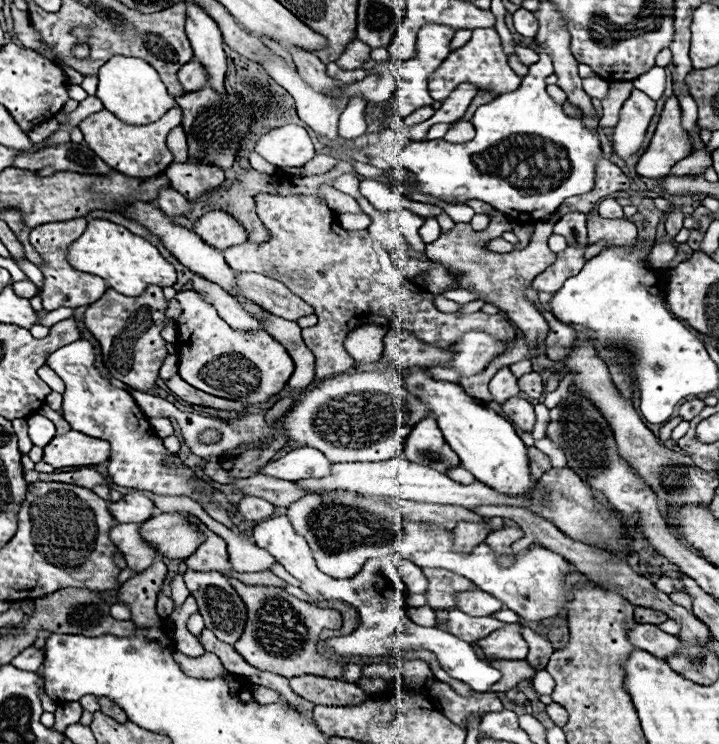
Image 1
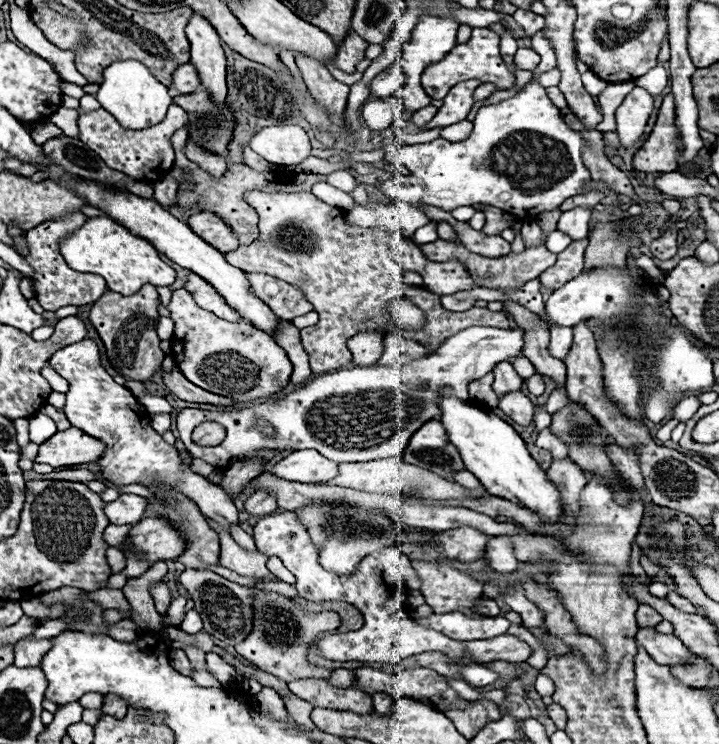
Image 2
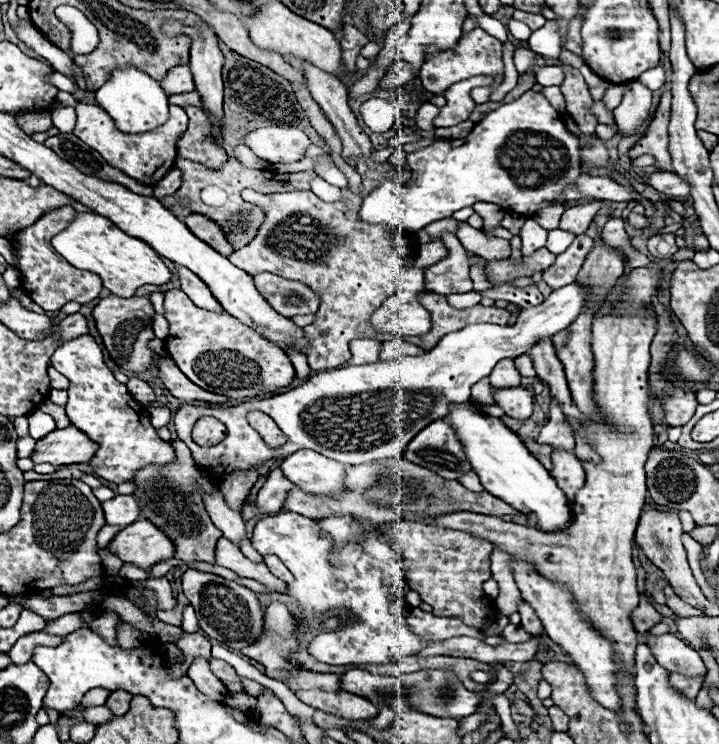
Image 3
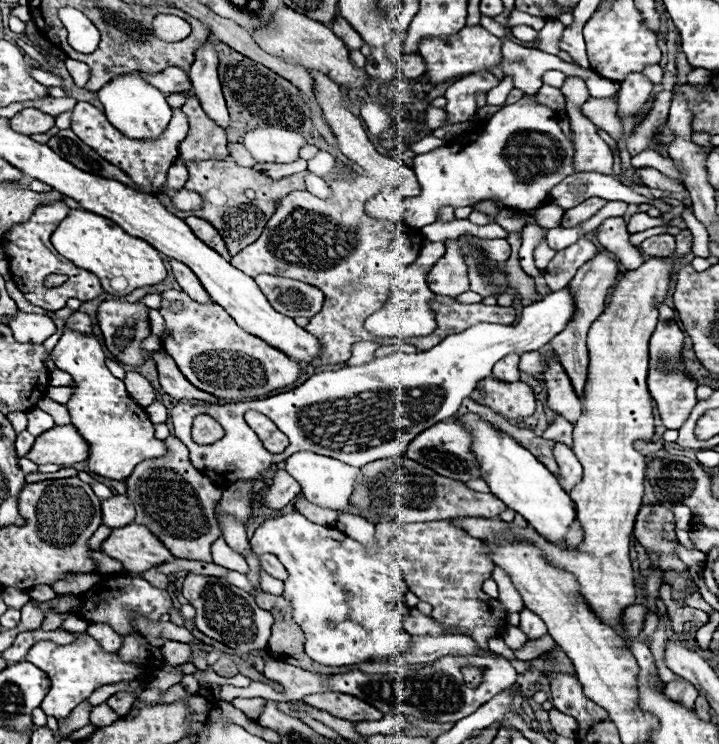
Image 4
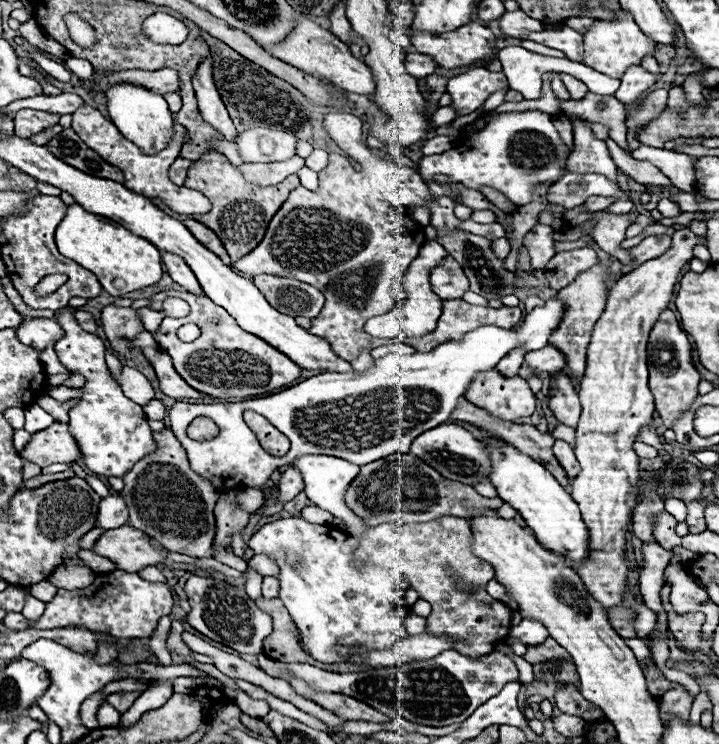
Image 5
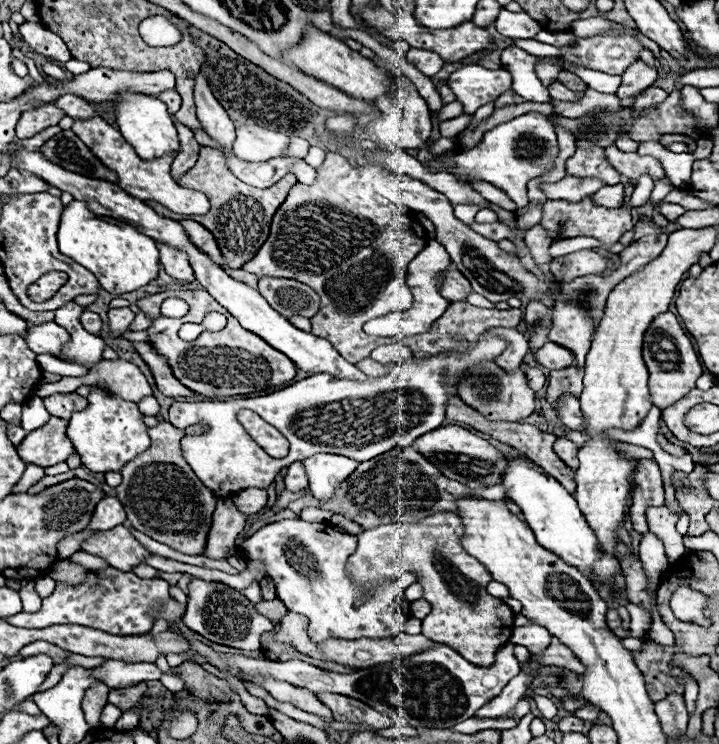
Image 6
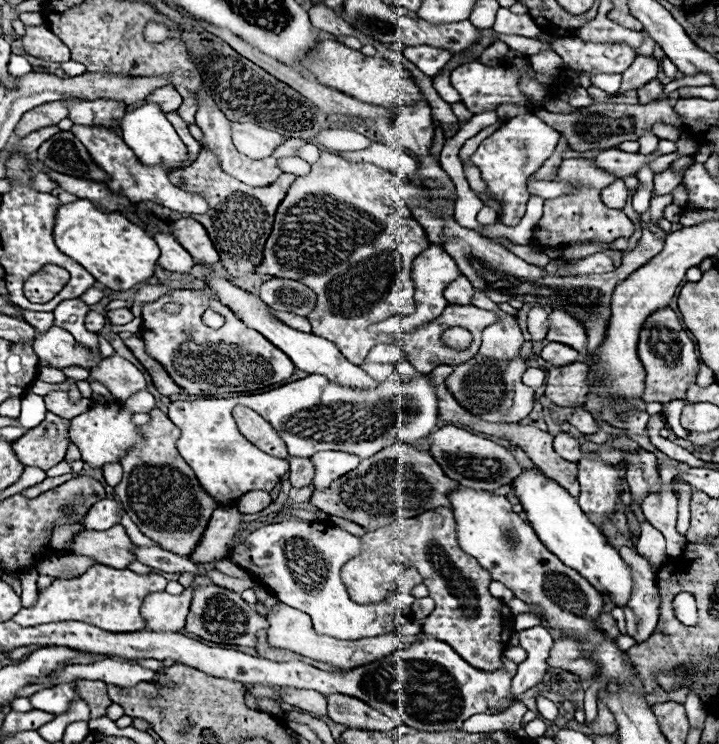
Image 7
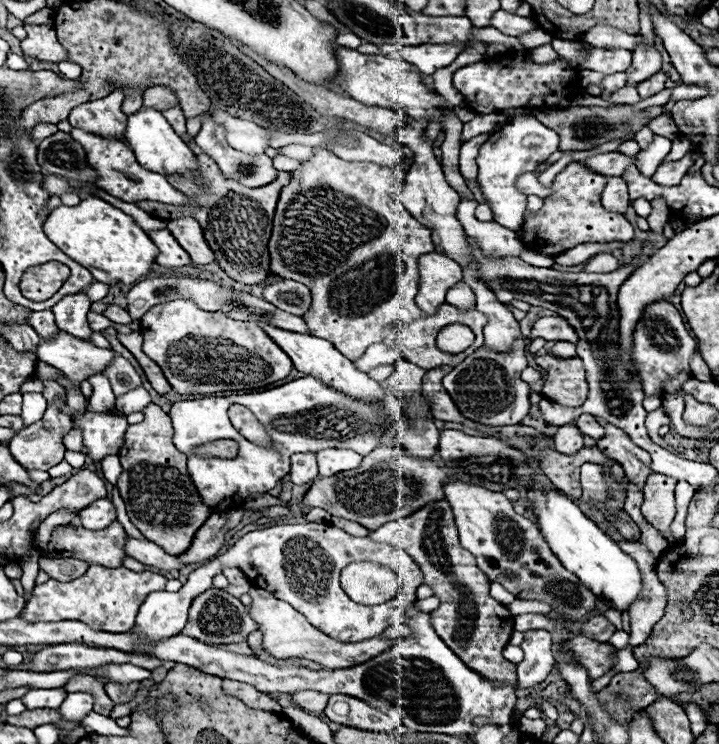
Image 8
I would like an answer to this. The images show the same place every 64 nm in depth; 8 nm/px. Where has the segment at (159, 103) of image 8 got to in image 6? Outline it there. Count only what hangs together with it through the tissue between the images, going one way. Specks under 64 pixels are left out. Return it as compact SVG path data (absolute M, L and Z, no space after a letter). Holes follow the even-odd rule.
M164 90L164 92L156 94L156 98L158 98L158 100L162 100L162 102L168 106L168 112L170 112L170 114L178 112L178 108L180 108L180 102L182 102L176 90Z

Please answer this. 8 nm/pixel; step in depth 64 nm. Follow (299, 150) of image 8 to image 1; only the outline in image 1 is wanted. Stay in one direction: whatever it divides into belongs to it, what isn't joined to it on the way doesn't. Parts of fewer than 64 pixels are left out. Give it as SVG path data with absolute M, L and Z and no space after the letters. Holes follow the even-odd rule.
M342 174L342 176L338 176L338 178L332 182L332 186L334 186L336 190L340 190L340 192L344 192L344 194L350 194L350 196L354 196L354 198L360 196L358 184L360 184L360 180L358 180L354 174Z

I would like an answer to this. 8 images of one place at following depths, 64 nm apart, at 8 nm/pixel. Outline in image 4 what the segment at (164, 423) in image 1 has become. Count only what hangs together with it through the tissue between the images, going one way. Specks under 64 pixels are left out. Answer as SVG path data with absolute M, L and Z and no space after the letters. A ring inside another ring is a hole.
M154 400L154 404L150 404L150 406L146 406L146 414L148 414L148 418L154 422L154 424L160 424L160 422L166 422L166 418L168 418L168 410L162 406L162 402L158 402L158 400Z

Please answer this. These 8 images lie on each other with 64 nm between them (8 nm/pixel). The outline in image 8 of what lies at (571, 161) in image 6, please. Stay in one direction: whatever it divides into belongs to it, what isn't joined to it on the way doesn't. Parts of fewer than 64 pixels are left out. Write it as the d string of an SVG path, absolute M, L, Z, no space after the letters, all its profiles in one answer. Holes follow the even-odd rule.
M578 162L568 164L554 180L552 184L552 194L544 198L544 206L536 212L530 214L528 210L524 212L524 224L522 224L522 244L528 250L534 250L538 254L548 254L548 256L558 256L578 244L588 244L588 242L598 242L598 244L608 244L608 242L628 242L634 236L632 224L624 218L624 214L616 212L606 212L600 204L600 194L606 186L606 176L598 176L596 172L590 172L588 168L582 168Z

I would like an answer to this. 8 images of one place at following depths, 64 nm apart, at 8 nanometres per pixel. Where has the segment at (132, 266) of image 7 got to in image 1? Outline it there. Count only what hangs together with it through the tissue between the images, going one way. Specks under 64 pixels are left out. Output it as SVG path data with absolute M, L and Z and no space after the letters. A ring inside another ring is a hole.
M90 220L84 234L70 244L68 262L80 272L88 272L104 278L108 288L124 296L140 296L150 284L160 288L176 284L174 266L162 258L156 246L152 246L142 236L132 234L120 224L114 224L112 228L110 220Z

